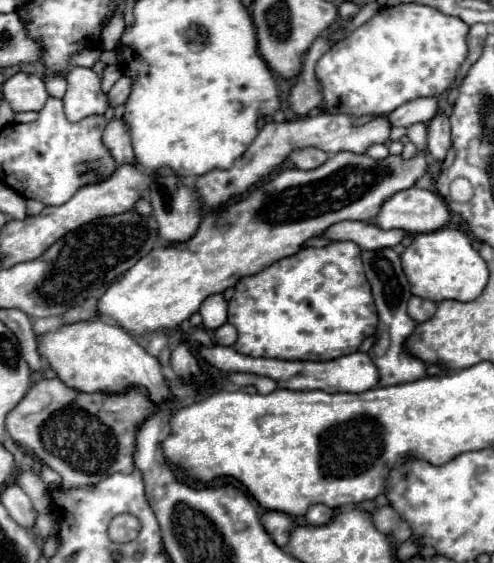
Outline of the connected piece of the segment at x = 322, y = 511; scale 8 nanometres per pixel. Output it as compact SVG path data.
M320 504L310 506L308 512L306 512L306 520L308 520L308 524L312 524L312 526L320 526L320 524L324 524L324 522L330 522L332 516L334 516L334 510L328 508L328 506L320 506Z

